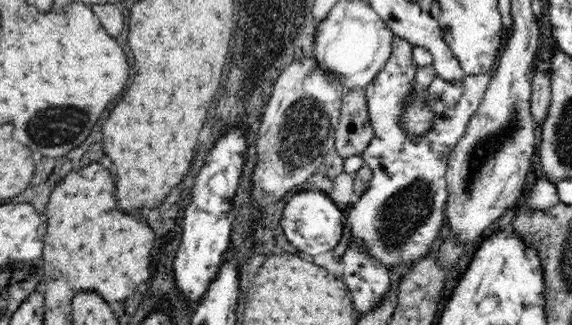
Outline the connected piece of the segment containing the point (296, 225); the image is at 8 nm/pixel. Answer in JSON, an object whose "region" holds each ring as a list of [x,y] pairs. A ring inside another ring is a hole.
{"region":[[[297,190],[291,193],[291,198],[285,200],[281,217],[281,228],[287,236],[287,240],[307,256],[317,256],[323,252],[329,252],[337,246],[337,242],[343,236],[346,227],[343,207],[333,202],[329,195],[321,190],[304,191]]]}

